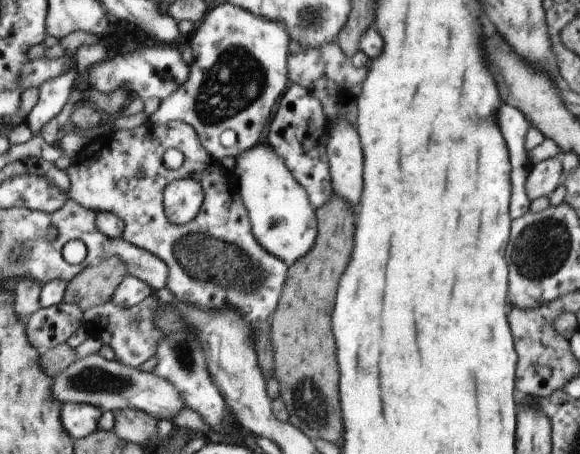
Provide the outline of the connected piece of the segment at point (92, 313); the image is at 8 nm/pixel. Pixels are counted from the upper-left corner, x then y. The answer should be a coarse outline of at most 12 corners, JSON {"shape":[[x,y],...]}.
{"shape":[[154,295],[82,313],[84,329],[136,369],[156,353]]}

